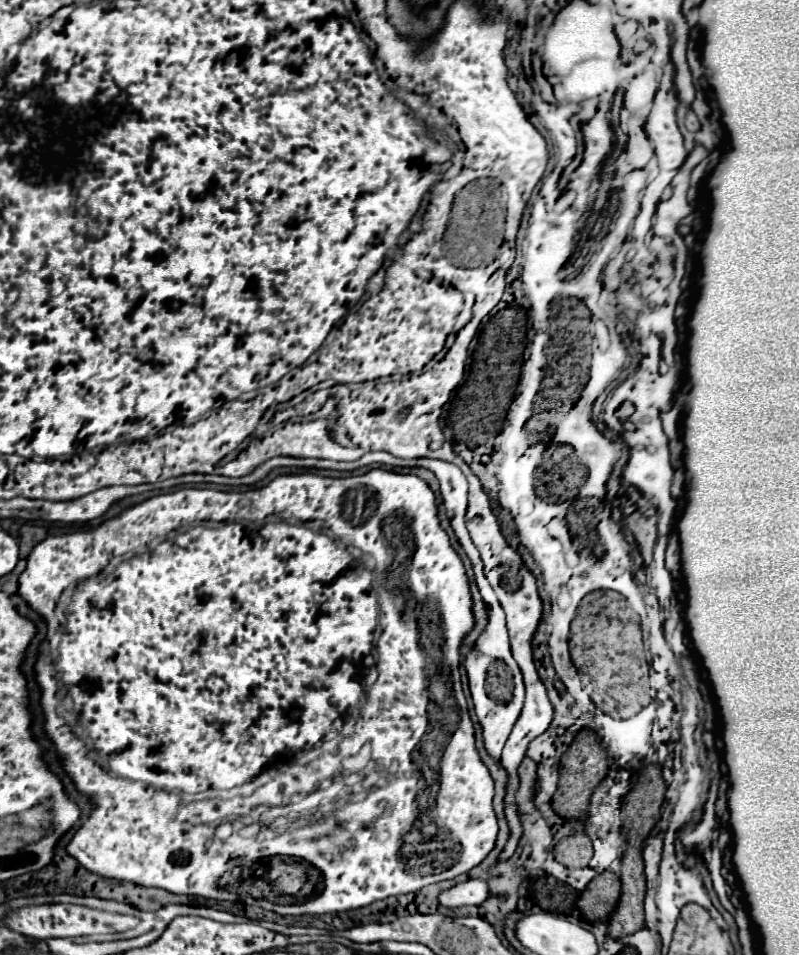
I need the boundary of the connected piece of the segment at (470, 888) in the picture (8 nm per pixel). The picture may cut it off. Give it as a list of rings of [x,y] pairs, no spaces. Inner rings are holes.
[[[468,879],[466,883],[454,885],[452,889],[440,895],[444,907],[462,907],[462,905],[480,905],[488,899],[488,885],[482,879]]]

